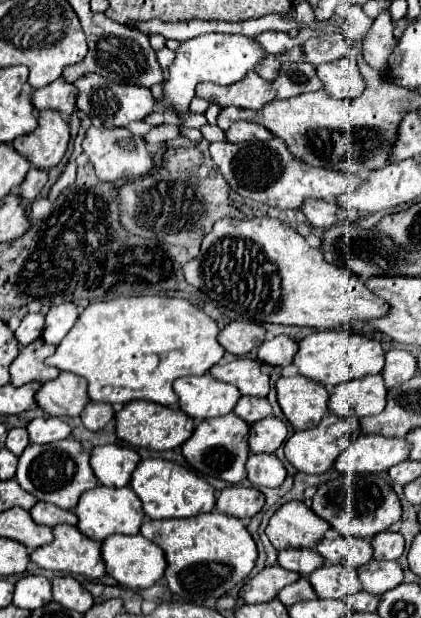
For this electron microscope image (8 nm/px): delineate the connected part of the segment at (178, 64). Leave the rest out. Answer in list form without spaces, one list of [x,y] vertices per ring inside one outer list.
[[[212,32],[212,34],[202,34],[182,42],[164,84],[164,92],[166,92],[164,110],[176,110],[180,116],[184,116],[188,112],[190,100],[194,98],[194,88],[198,82],[212,82],[222,86],[234,84],[242,80],[248,72],[254,72],[264,62],[266,56],[268,52],[256,42],[256,38],[250,38],[250,36]]]

